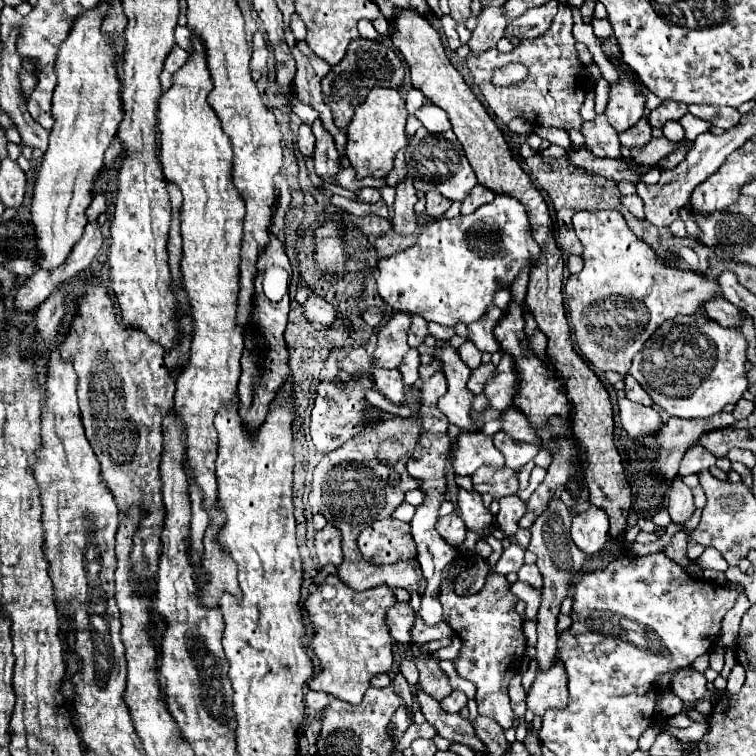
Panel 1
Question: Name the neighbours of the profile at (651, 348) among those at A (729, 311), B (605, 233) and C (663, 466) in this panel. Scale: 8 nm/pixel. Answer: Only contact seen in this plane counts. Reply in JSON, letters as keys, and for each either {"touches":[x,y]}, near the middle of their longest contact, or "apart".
{"A":{"touches":[718,322]},"B":{"touches":[656,330]},"C":{"touches":[697,417]}}

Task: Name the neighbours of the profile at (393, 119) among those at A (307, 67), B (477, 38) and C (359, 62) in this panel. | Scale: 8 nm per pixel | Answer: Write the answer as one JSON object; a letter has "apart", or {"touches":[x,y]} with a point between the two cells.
{"A":{"touches":[345,143]},"B":"apart","C":{"touches":[365,99]}}

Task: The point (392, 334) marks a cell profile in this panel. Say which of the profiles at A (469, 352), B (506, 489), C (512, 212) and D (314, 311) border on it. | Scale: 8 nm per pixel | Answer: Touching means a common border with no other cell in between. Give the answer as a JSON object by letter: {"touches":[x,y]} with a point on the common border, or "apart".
{"A":"apart","B":"apart","C":{"touches":[403,313]},"D":"apart"}

